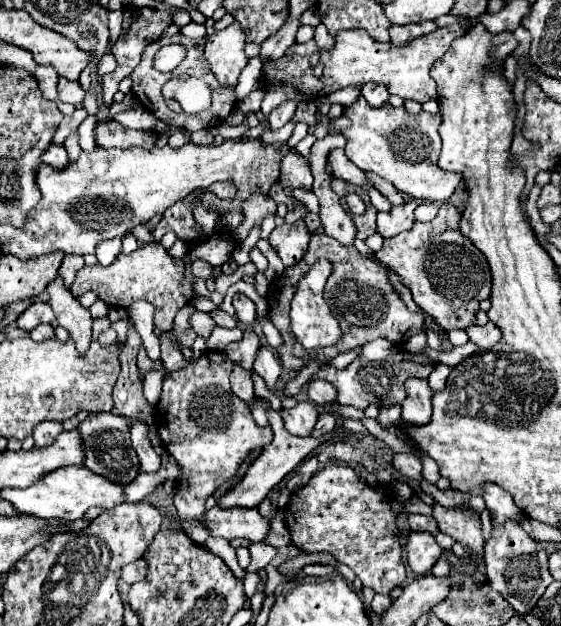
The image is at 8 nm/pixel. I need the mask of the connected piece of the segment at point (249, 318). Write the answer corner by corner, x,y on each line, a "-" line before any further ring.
236,294
236,296
234,296
234,308
236,308
236,318
238,318
242,324
250,326
250,324
256,320
256,306
254,306
254,302
252,302
248,296

